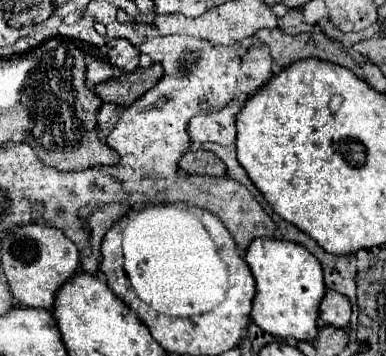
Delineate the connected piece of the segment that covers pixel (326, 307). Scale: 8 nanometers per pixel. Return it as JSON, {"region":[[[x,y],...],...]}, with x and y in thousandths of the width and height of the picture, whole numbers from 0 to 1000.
{"region":[[[845,815],[829,854],[829,899],[865,921],[891,921],[907,904],[907,843],[891,826],[870,826],[865,815]]]}

